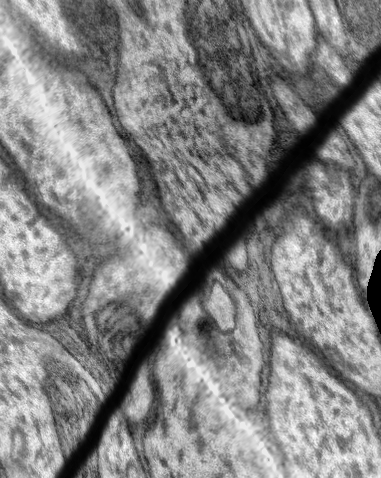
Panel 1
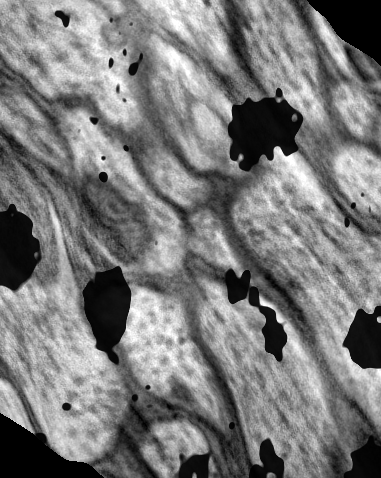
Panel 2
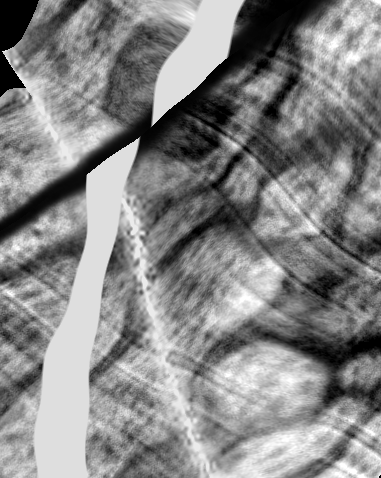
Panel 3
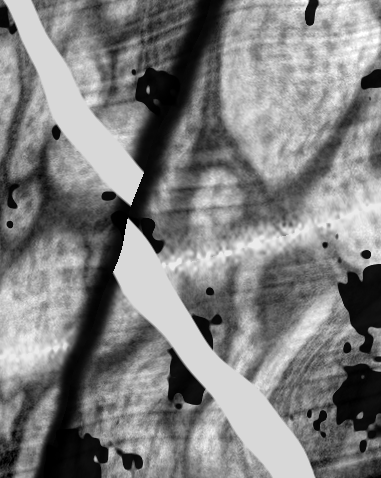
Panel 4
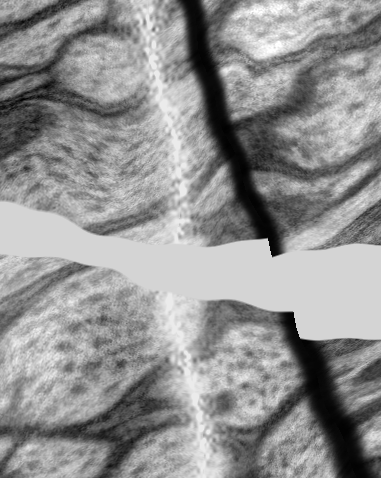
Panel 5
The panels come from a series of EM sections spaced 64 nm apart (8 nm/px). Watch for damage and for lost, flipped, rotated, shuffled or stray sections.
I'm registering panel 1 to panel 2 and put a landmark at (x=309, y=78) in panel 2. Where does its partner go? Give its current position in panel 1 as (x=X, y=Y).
(x=323, y=253)

